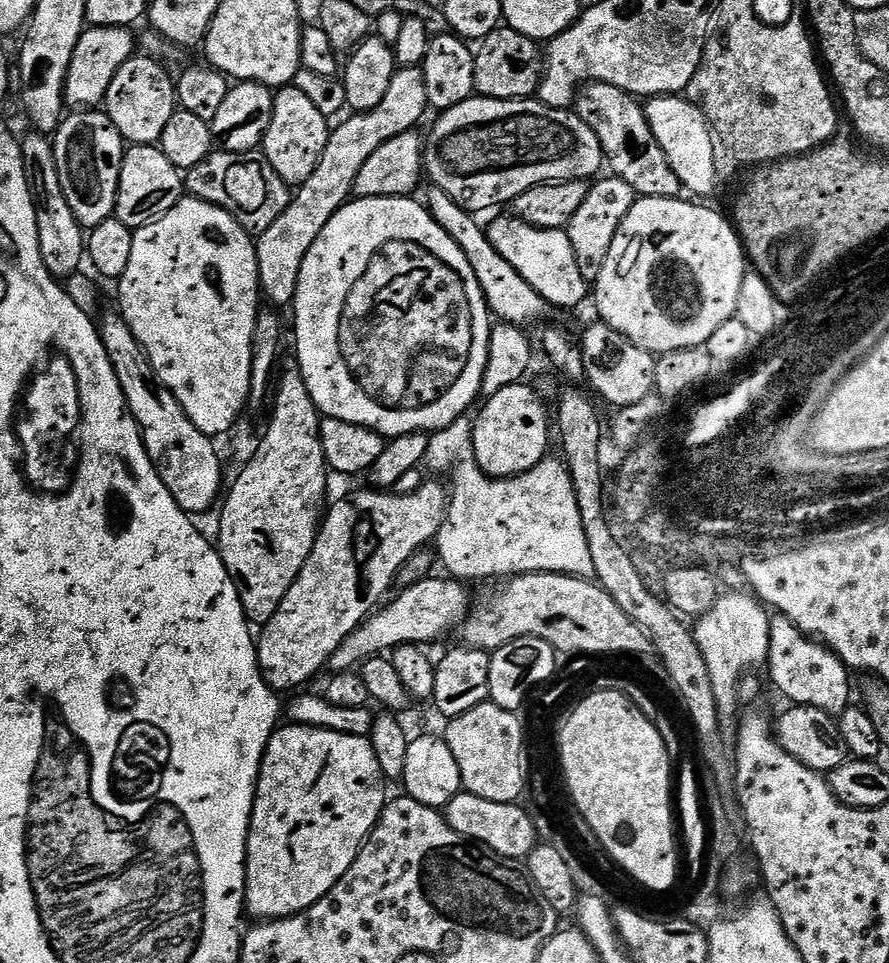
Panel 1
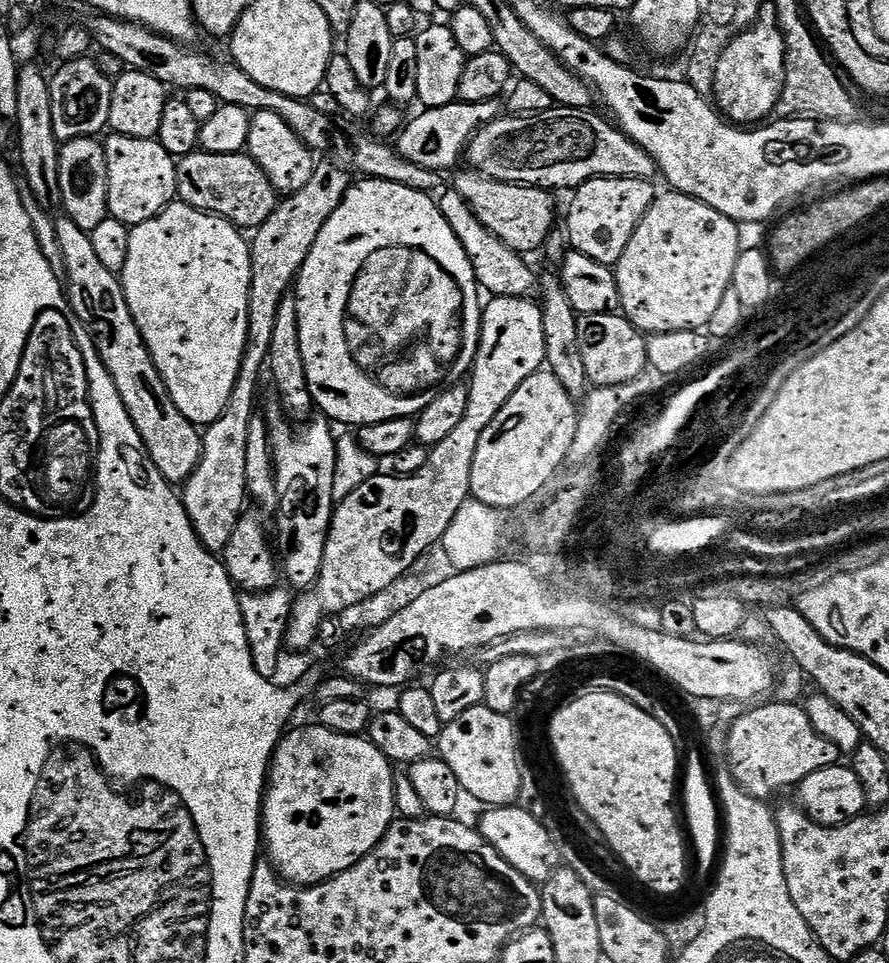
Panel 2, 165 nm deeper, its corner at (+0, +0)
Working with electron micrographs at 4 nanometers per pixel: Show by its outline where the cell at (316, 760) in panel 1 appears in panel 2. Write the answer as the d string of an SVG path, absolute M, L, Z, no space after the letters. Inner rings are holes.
M300 726L292 730L296 732L289 731L276 745L276 752L272 756L270 771L266 777L266 791L262 797L263 843L265 845L268 843L268 856L272 859L273 866L288 879L285 881L292 886L315 886L324 883L325 880L343 877L346 870L350 870L365 856L373 855L381 847L384 835L392 827L398 816L394 765L382 754L382 750L378 750L378 746L374 746L371 740L363 735L347 736L346 734L331 732L329 728L308 727Z

